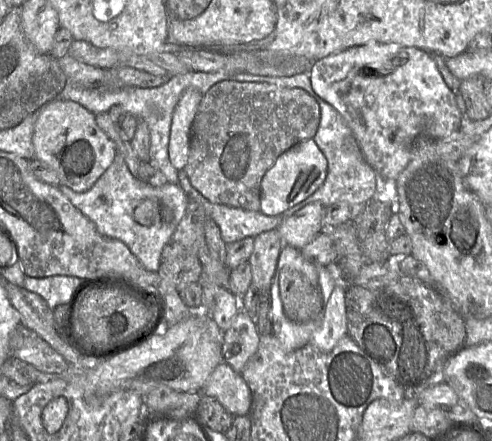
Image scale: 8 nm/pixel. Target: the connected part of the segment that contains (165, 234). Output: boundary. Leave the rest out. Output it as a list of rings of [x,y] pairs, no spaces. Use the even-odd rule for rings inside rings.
[[[116,154],[112,164],[89,190],[76,192],[64,185],[60,185],[59,190],[95,224],[100,234],[123,242],[142,266],[151,272],[158,271],[161,265],[161,253],[186,214],[188,205],[188,197],[179,185],[166,183],[162,186],[151,186],[139,180],[131,174],[120,154]],[[145,199],[157,199],[160,205],[170,207],[173,211],[172,220],[170,222],[161,220],[160,223],[151,226],[137,223],[134,219],[134,209]]]

